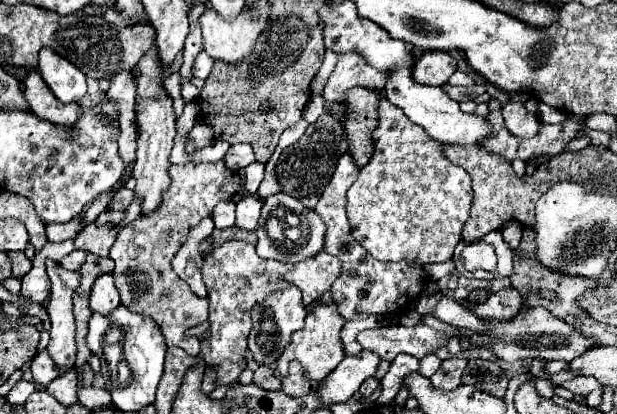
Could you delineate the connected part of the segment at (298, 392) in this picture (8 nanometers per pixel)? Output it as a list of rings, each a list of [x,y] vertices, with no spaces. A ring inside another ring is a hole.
[[[291,361],[289,373],[287,373],[287,375],[279,375],[279,373],[277,373],[277,377],[279,377],[281,383],[283,383],[283,391],[285,391],[287,395],[293,395],[293,397],[301,397],[301,395],[313,393],[315,387],[319,387],[319,383],[307,383],[299,361]]]

